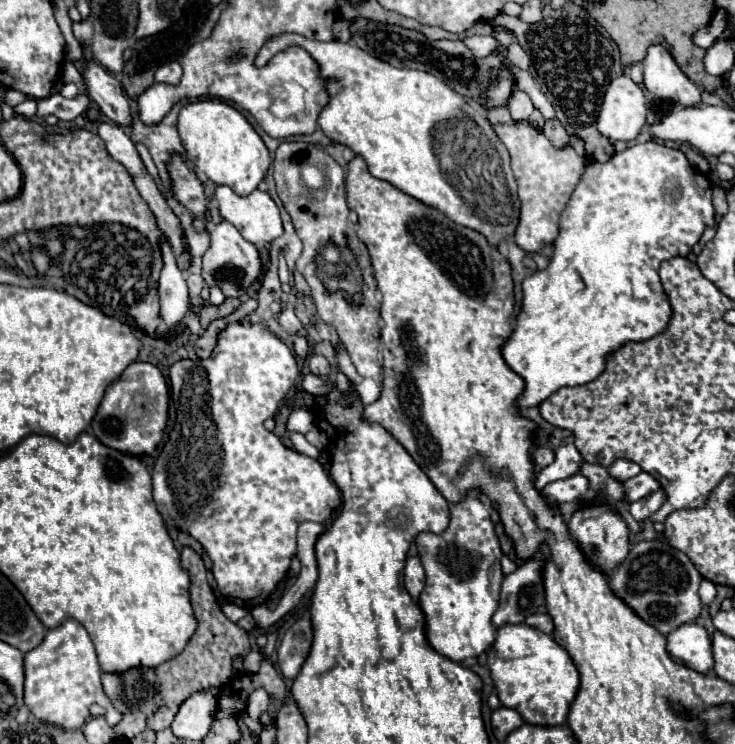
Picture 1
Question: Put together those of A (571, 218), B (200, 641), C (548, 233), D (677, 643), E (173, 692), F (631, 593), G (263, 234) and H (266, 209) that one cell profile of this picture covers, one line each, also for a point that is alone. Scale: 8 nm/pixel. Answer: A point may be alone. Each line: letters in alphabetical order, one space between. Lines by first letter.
A
B E
C
D
F
G H

